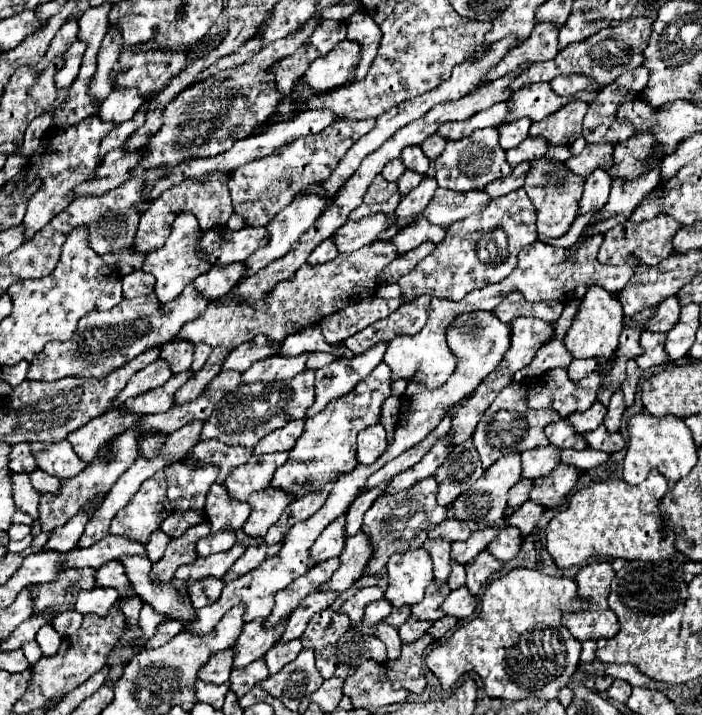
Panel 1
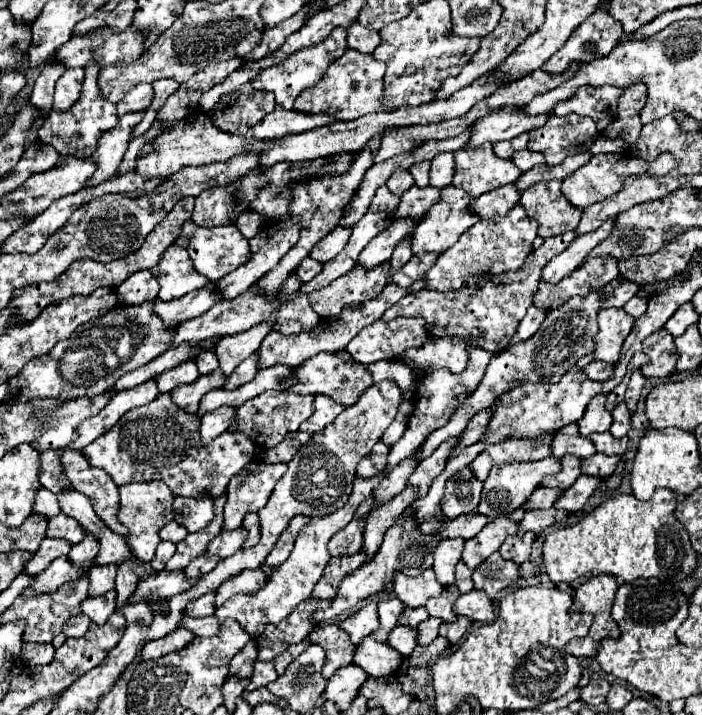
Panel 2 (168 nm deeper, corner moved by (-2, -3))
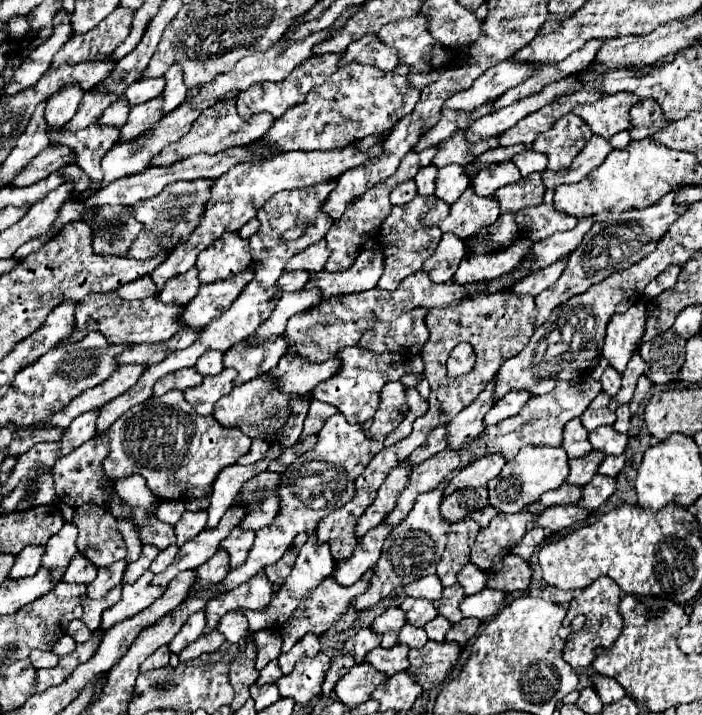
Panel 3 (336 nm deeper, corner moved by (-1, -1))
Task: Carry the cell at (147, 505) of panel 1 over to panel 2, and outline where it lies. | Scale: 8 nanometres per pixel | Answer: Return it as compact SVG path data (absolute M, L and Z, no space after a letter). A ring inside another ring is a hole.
M133 482L133 484L123 484L119 486L119 494L121 494L121 510L119 510L119 520L121 524L125 524L129 528L129 548L133 550L133 556L139 562L151 562L151 558L155 556L157 544L159 540L159 530L163 524L173 520L173 496L171 490L159 482Z

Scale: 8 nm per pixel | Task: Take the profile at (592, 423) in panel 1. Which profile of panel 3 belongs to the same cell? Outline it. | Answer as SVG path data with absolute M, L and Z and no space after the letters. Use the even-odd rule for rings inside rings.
M600 392L592 402L590 406L586 408L586 412L580 416L582 420L582 426L592 432L594 428L602 426L602 424L614 424L616 420L616 414L608 410L608 402L610 402L610 396L606 392Z

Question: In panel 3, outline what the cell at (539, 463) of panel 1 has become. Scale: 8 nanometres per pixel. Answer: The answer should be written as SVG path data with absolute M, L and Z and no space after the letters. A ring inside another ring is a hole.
M592 450L588 456L584 458L576 458L570 460L570 474L566 478L566 482L574 484L574 486L582 486L588 484L588 480L598 472L598 464L602 462L604 454L598 450Z

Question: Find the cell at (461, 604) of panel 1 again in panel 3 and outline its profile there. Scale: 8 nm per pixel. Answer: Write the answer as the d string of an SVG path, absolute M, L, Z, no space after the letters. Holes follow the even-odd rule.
M484 588L478 594L466 596L460 604L460 610L466 618L478 618L478 620L490 620L492 616L496 616L496 612L502 608L506 594L502 594L500 590L488 590Z

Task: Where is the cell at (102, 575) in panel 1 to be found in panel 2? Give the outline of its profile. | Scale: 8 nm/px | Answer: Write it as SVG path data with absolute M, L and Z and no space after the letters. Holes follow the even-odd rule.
M93 566L89 572L89 596L103 596L115 588L117 566Z

